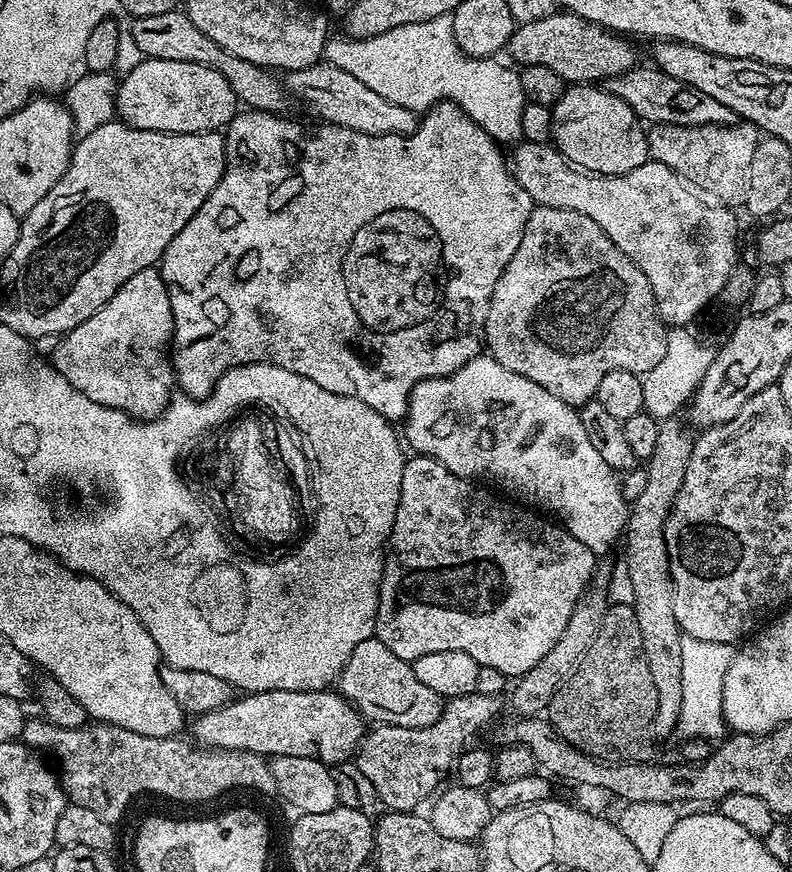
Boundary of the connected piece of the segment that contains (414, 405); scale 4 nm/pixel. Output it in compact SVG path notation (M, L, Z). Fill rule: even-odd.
M487 354L474 357L449 376L417 380L402 427L403 439L413 453L434 458L442 462L446 470L473 482L484 482L487 476L500 480L503 491L513 492L508 494L519 501L526 502L532 496L533 509L551 514L570 535L590 549L601 550L619 536L621 539L625 531L630 504L620 493L617 473L602 462L589 442L579 413L566 406L562 398L554 398L550 390L542 390L542 386L530 382L530 378L506 370L506 366Z

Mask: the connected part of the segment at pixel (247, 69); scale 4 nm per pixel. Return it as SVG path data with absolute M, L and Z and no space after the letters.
M173 10L166 14L153 16L138 16L132 23L132 44L138 51L150 60L165 60L166 62L198 62L198 66L210 66L230 82L230 90L234 90L237 101L241 105L258 112L283 113L284 96L283 85L271 77L267 69L262 69L257 64L246 62L218 46L218 42L206 38L194 22L190 22L187 13L182 10Z

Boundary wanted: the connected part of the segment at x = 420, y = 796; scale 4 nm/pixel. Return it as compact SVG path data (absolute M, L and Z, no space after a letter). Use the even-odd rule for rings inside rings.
M474 691L468 696L451 697L445 703L444 713L438 722L430 726L407 728L381 724L373 727L373 732L371 729L360 741L360 747L354 753L354 763L362 774L366 774L366 778L370 778L370 782L374 782L377 801L394 812L419 809L419 804L424 799L427 801L441 787L439 784L443 782L444 775L447 772L449 775L456 759L471 741L468 739L499 714L500 699L499 695L484 696Z

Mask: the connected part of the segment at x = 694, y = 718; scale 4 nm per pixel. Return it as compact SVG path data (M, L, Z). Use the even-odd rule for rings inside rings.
M682 635L682 708L673 737L684 741L696 737L718 740L728 732L722 710L722 688L729 662L735 656L733 645L705 642L692 636Z

